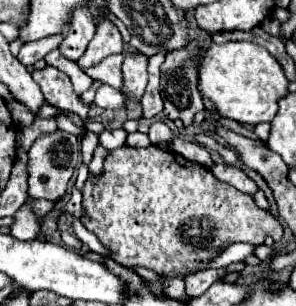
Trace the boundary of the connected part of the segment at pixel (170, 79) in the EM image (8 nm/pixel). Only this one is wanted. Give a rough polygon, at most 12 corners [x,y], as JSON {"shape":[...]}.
{"shape":[[190,43],[160,67],[164,115],[186,127],[204,109]]}

